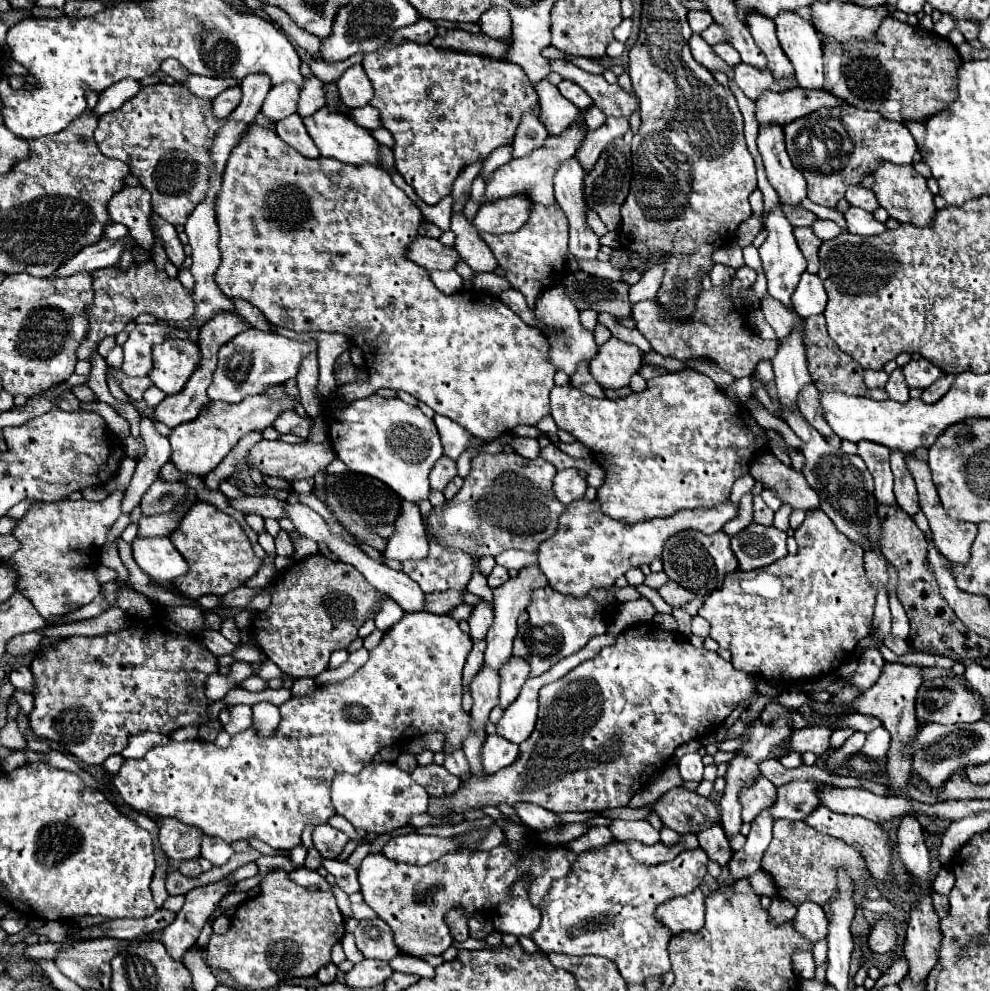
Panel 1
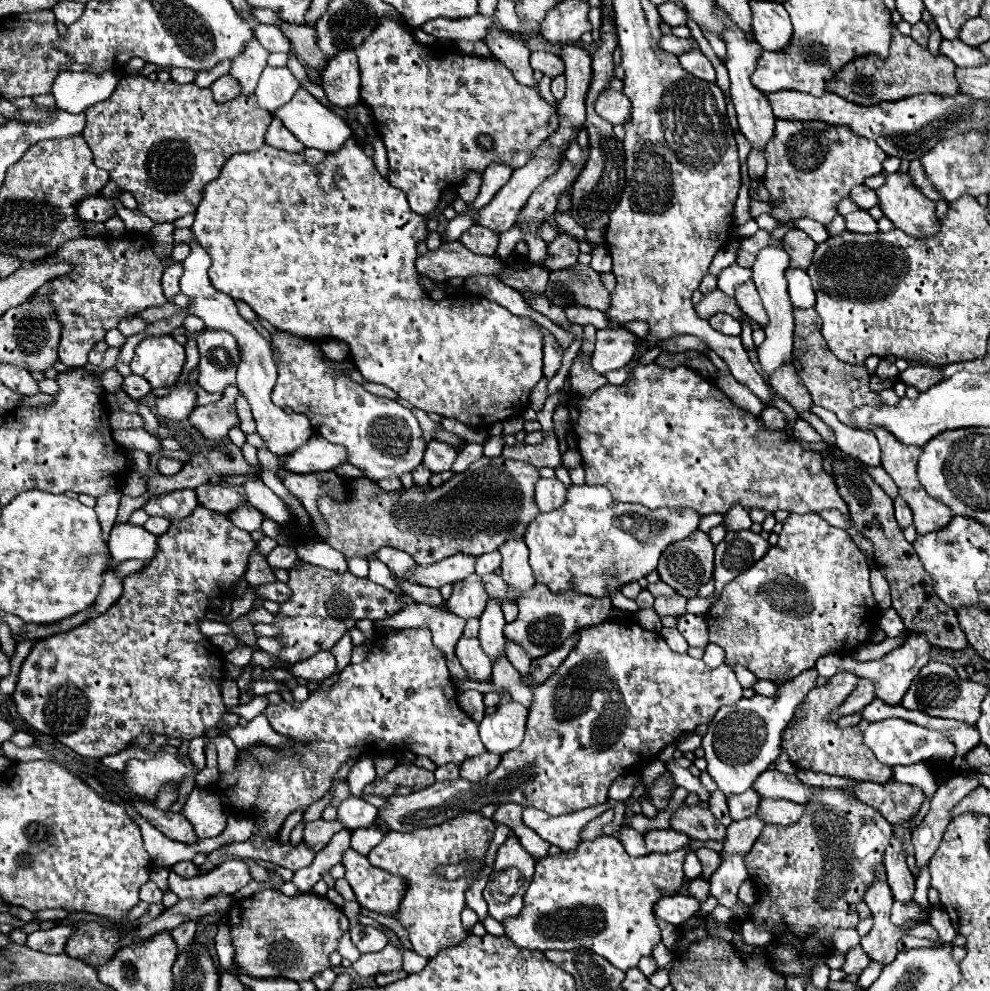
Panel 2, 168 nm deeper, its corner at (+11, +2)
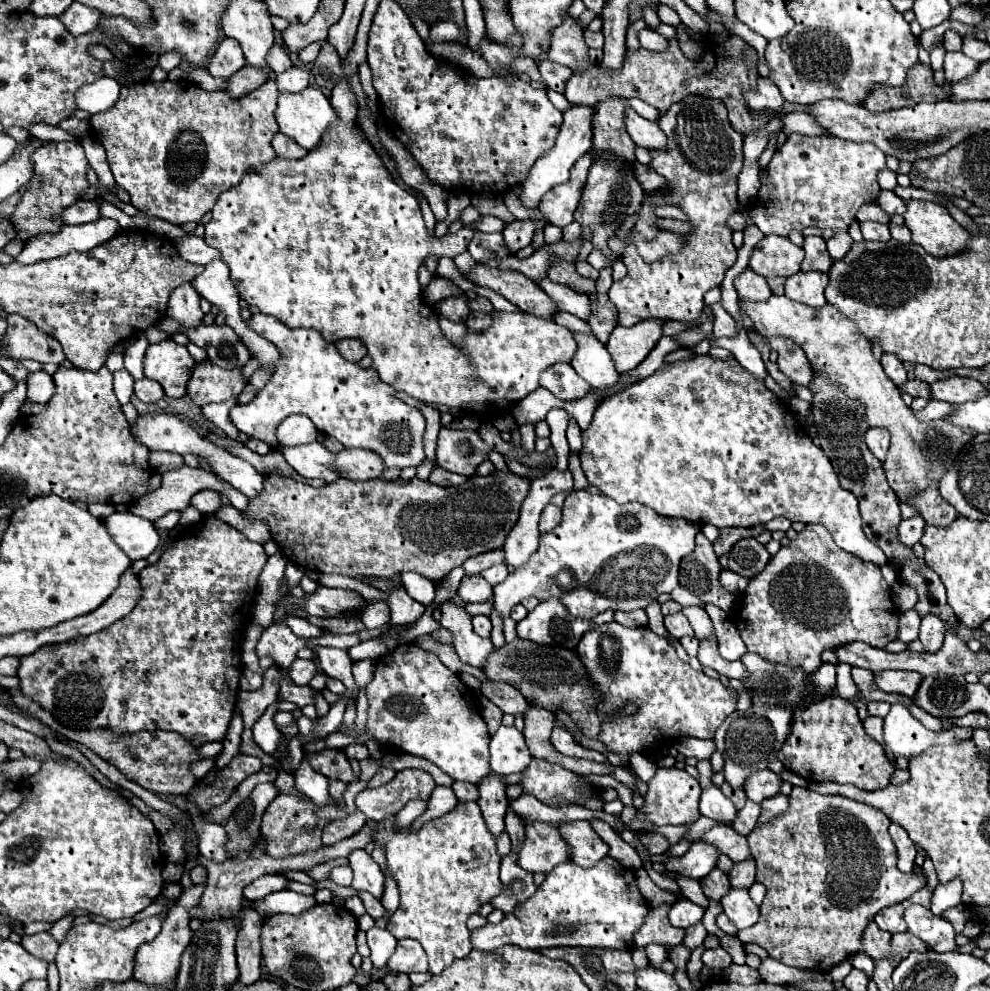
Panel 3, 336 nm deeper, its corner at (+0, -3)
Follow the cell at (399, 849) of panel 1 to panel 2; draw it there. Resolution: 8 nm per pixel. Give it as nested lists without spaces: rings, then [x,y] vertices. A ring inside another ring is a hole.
[[[463,812],[463,816],[455,816],[451,820],[447,820],[447,824],[439,824],[439,826],[431,826],[431,828],[419,828],[413,832],[387,832],[387,838],[383,838],[381,844],[377,844],[371,852],[369,852],[369,860],[377,866],[387,866],[389,874],[401,876],[405,880],[405,894],[403,900],[395,912],[395,920],[407,930],[409,940],[413,944],[413,952],[417,952],[419,956],[431,960],[435,958],[443,948],[451,948],[451,946],[459,946],[465,938],[467,938],[467,930],[461,924],[461,910],[465,908],[465,892],[471,888],[471,884],[477,880],[479,872],[485,868],[485,854],[489,850],[489,844],[493,840],[493,832],[495,832],[495,824],[491,822],[491,818],[485,818],[481,812]],[[463,860],[479,860],[479,868],[475,872],[467,872],[467,876],[461,876],[455,882],[443,880],[435,868],[443,866],[443,864],[459,864]]]

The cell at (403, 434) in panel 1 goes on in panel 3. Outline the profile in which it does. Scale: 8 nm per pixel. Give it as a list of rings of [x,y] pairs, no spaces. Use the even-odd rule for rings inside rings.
[[[256,313],[248,321],[254,331],[278,345],[282,361],[278,373],[248,405],[236,405],[230,411],[232,423],[250,437],[266,441],[272,449],[278,447],[276,427],[288,415],[306,415],[320,433],[338,439],[344,447],[360,445],[380,455],[384,467],[420,467],[424,455],[426,419],[420,409],[414,409],[394,397],[394,389],[380,381],[372,367],[362,369],[358,363],[346,361],[334,343],[322,341],[316,329],[288,329],[276,317]]]

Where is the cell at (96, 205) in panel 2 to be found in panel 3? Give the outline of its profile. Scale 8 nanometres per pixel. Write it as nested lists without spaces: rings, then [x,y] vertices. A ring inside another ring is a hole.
[[[78,199],[64,213],[66,225],[82,225],[100,219],[100,203],[98,199]]]

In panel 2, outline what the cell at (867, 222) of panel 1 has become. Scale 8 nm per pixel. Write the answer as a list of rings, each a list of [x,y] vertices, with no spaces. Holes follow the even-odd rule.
[[[859,210],[859,212],[851,212],[845,216],[847,220],[847,230],[849,232],[861,232],[861,234],[873,234],[877,232],[877,222],[869,216],[867,210]]]

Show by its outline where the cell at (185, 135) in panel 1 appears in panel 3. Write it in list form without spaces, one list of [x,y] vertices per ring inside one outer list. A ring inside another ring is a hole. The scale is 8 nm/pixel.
[[[140,81],[124,85],[114,109],[92,115],[90,127],[94,139],[106,149],[106,159],[118,187],[130,195],[136,209],[174,225],[188,221],[198,223],[202,215],[212,211],[218,195],[238,183],[250,167],[260,167],[276,157],[270,145],[272,137],[278,133],[274,117],[276,101],[276,81],[266,81],[262,87],[240,99],[230,99],[224,91],[204,91],[188,81]]]

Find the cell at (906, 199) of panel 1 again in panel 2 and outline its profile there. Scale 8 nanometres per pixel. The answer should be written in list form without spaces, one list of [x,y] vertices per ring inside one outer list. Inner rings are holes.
[[[887,174],[887,182],[877,190],[879,206],[899,230],[915,238],[929,238],[939,232],[935,202],[925,198],[913,184],[909,174]]]

